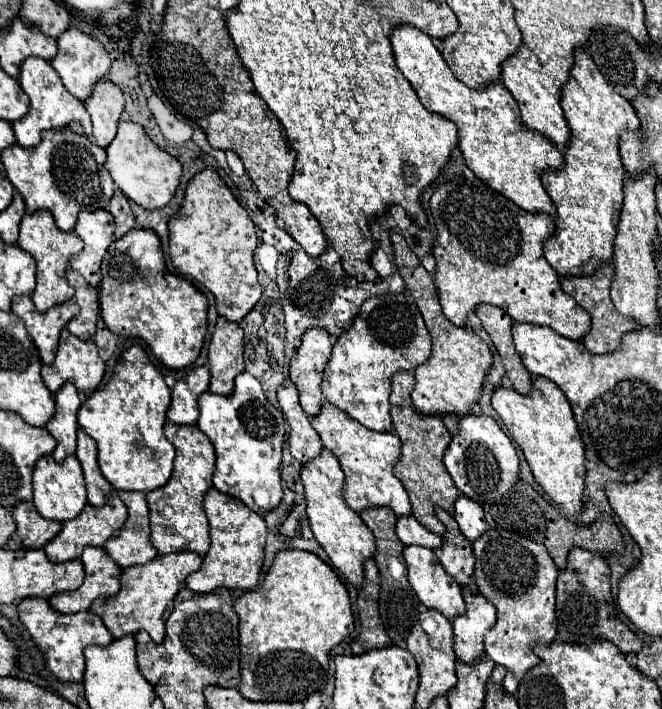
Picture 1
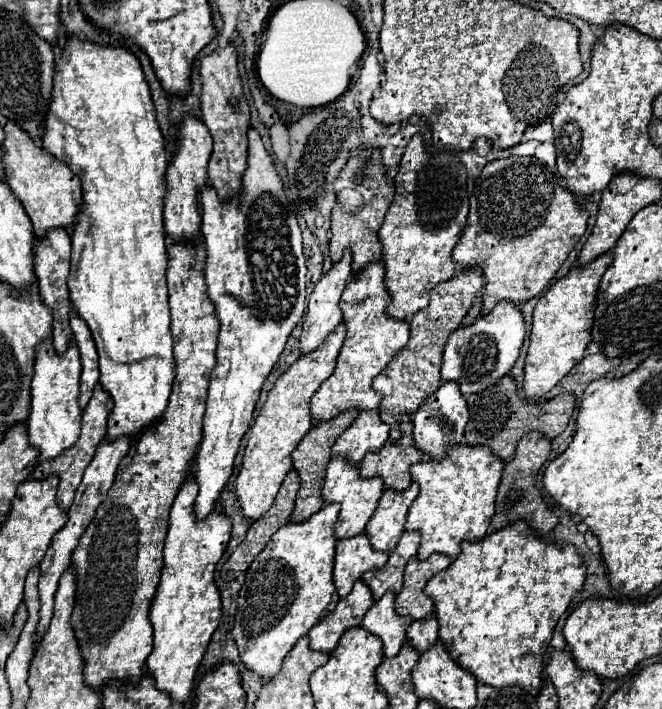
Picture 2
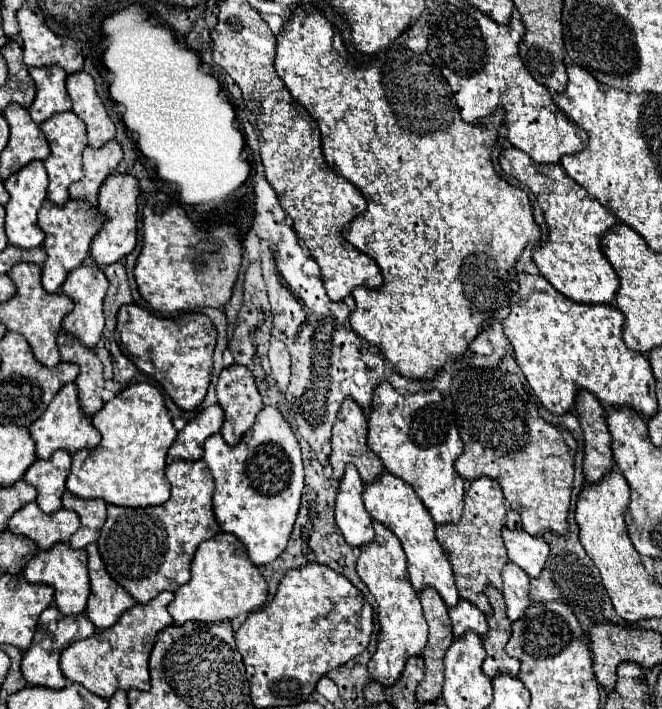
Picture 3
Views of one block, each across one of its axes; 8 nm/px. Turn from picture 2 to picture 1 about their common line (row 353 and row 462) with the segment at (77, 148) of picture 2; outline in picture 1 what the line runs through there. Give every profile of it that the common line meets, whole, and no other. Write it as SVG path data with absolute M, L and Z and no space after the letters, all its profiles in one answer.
M142 346L128 348L116 364L110 382L96 390L78 410L80 428L98 444L98 464L116 490L150 492L162 488L172 476L174 446L164 436L170 388L152 366Z

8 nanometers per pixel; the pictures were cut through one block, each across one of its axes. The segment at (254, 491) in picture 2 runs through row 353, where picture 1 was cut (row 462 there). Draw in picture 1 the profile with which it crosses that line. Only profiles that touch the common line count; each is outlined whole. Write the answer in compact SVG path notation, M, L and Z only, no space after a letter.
M324 448L316 460L302 466L300 476L306 494L306 514L318 544L326 550L328 558L346 576L346 580L352 586L360 588L364 582L364 562L368 558L374 558L376 540L374 534L368 530L368 526L362 522L360 514L356 514L344 500L346 480L338 458Z

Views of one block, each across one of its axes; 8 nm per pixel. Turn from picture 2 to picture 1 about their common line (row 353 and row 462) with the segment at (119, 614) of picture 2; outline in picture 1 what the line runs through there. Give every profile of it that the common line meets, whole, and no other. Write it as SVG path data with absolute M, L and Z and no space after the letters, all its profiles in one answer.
M166 422L164 434L176 448L176 460L168 484L146 494L152 528L150 540L152 546L158 550L158 554L174 554L188 550L204 556L210 548L210 534L202 502L206 492L212 488L212 474L216 462L214 448L212 442L196 426L176 426Z

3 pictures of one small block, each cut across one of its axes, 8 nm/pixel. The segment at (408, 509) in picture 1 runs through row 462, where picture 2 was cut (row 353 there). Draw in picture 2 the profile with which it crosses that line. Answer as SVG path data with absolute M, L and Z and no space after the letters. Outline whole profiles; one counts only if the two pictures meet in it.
M376 260L368 264L364 270L360 270L348 282L342 294L340 308L344 314L344 322L348 326L348 334L340 350L340 356L336 360L334 374L320 386L320 390L314 394L310 402L312 424L320 420L330 420L348 408L372 410L372 408L378 408L382 402L382 394L378 394L372 388L372 380L388 366L394 354L406 346L410 336L408 320L388 318L386 310L390 306L390 294L388 294L388 288L384 286L384 276L386 276L384 262Z

